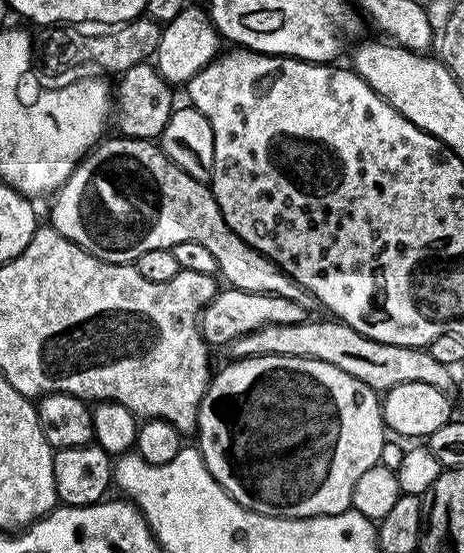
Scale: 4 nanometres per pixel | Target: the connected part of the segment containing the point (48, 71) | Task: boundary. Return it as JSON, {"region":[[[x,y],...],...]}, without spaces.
{"region":[[[141,17],[128,23],[104,29],[101,35],[83,35],[76,25],[48,25],[38,35],[38,67],[40,63],[40,87],[51,89],[65,87],[89,77],[119,77],[134,65],[149,62],[159,48],[161,24]]]}

